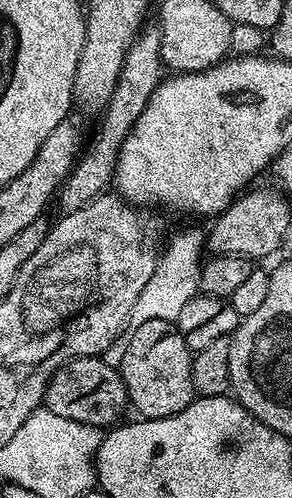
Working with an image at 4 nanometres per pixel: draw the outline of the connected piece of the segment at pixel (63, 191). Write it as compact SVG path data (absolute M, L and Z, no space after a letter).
M144 22L134 44L126 53L122 63L121 73L118 75L117 85L114 86L113 95L100 114L99 127L88 147L80 154L71 172L65 178L57 193L64 214L75 212L83 208L89 200L102 194L114 178L116 157L119 155L120 145L124 137L131 131L137 117L144 111L149 97L155 91L158 83L163 79L163 66L160 57L160 29L158 22Z

